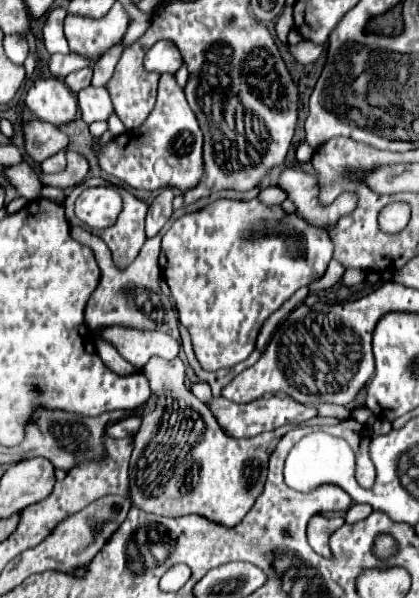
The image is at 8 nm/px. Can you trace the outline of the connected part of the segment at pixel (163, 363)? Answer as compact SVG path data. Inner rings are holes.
M151 357L147 365L143 367L145 377L149 379L153 395L159 399L159 393L183 393L183 381L185 381L185 365L179 357L173 361Z

